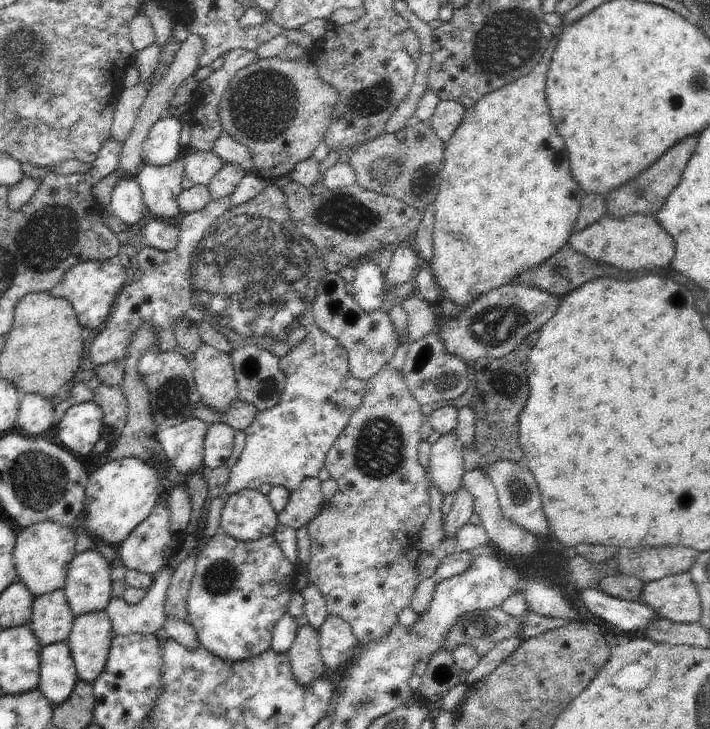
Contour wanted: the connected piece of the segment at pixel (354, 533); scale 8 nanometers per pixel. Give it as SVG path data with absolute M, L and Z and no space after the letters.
M387 363L371 380L366 384L366 395L361 401L360 407L352 414L348 425L342 430L338 436L336 443L330 448L324 467L330 472L330 477L336 480L338 492L329 501L327 506L324 506L321 514L316 516L308 525L308 535L311 543L310 546L310 561L307 565L308 579L316 588L320 590L320 594L324 596L327 602L326 608L329 615L339 616L344 622L347 622L353 630L361 646L372 644L372 642L380 642L388 638L388 634L394 630L394 626L398 626L398 616L404 610L411 606L416 585L420 579L417 578L416 568L413 562L408 561L404 554L406 550L417 548L420 538L418 532L422 528L428 516L430 516L430 492L427 470L420 465L418 448L423 439L420 437L422 424L426 418L421 414L421 405L411 396L409 387L405 382L405 377L401 371L396 370L392 364Z

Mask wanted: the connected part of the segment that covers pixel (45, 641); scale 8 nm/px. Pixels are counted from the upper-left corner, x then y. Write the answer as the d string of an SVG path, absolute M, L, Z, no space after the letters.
M64 589L36 597L29 621L42 648L69 638L75 617Z

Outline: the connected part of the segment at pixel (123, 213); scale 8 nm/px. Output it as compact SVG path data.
M134 176L122 178L115 184L111 192L108 210L125 224L137 230L146 214L143 195Z

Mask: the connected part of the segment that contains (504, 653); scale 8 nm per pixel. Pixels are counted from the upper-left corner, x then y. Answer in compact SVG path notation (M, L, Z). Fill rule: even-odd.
M513 636L512 638L502 640L502 642L498 642L492 650L480 657L478 664L467 674L466 683L470 686L474 682L482 680L488 674L492 674L512 652L516 652L516 649L522 642L523 640L520 640L518 636Z

